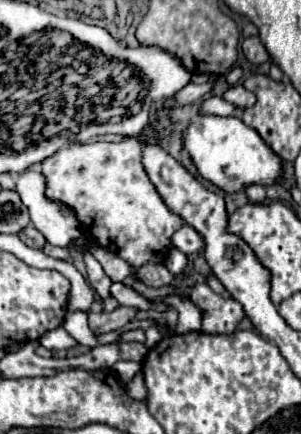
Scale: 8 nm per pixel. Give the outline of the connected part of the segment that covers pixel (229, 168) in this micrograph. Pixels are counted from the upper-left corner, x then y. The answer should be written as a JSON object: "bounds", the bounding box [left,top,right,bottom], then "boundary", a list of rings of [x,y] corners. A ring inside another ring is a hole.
{"bounds":[182,116,282,192],"boundary":[[[200,116],[196,122],[188,124],[182,142],[200,176],[224,192],[238,192],[242,186],[256,182],[262,186],[274,184],[282,172],[282,160],[272,154],[256,130],[246,126],[238,116]]]}

